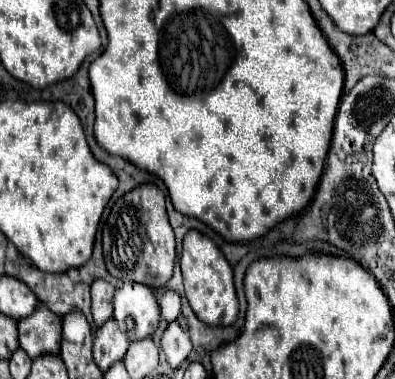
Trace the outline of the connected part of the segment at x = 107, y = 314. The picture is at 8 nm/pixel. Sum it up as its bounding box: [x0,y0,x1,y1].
[91,279,115,325]

